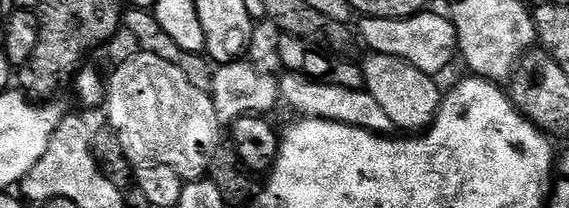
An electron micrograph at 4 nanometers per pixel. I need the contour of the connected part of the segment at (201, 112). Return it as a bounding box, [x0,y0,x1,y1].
[106,51,222,182]

